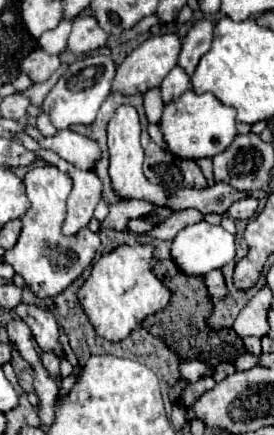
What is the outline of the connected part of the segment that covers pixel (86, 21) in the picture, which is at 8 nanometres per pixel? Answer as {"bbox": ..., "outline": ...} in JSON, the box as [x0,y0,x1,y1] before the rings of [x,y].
{"bbox":[68,16,108,56],"outline":[[[78,16],[72,24],[72,32],[68,38],[68,50],[76,56],[84,56],[96,52],[106,44],[108,34],[98,26],[96,18],[92,16]]]}

